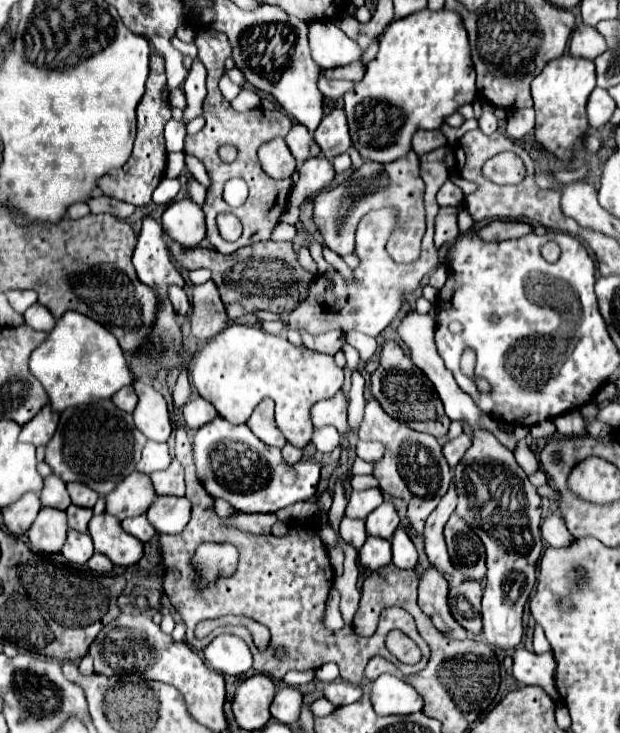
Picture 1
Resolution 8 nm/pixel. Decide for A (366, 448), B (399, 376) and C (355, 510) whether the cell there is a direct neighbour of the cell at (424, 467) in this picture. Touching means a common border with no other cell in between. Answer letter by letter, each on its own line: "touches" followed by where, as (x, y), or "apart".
A: touches (374, 441)
B: touches (399, 421)
C: touches (382, 492)

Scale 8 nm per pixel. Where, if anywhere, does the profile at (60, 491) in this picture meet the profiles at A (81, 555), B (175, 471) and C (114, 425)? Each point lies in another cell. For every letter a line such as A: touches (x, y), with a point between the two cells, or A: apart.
A: apart
B: apart
C: touches (60, 478)

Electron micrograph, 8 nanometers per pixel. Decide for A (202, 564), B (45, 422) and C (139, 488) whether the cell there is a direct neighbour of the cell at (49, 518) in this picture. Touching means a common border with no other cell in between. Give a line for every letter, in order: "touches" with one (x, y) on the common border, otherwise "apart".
A: apart
B: apart
C: apart

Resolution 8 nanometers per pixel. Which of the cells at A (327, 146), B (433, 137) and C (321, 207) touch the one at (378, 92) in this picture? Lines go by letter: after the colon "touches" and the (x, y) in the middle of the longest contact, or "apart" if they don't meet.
A: touches (347, 126)
B: touches (420, 129)
C: touches (394, 159)

